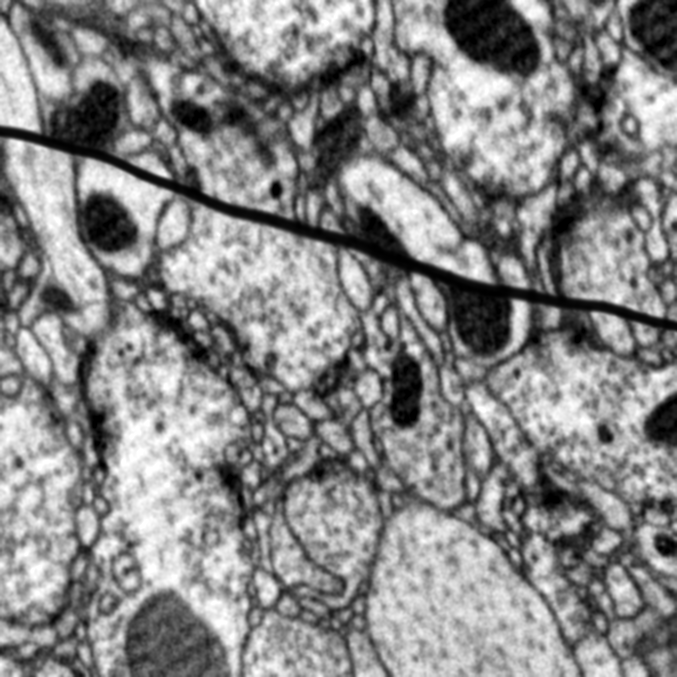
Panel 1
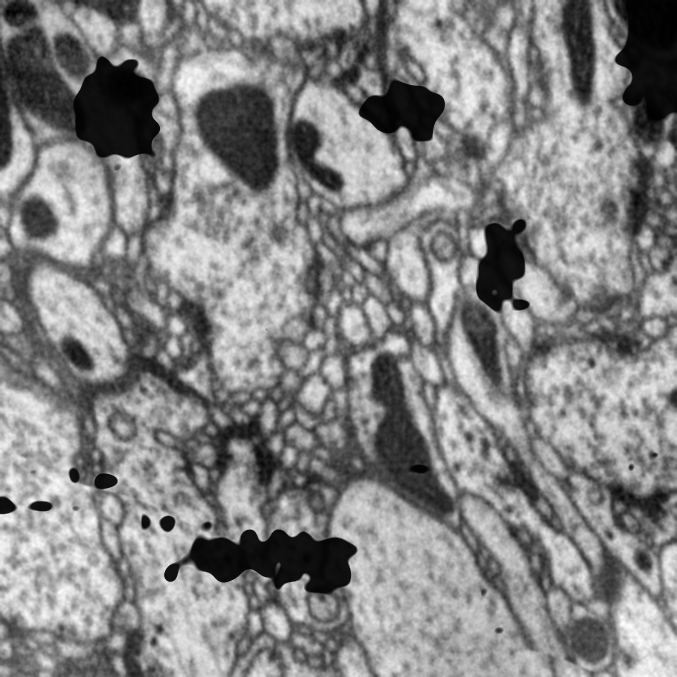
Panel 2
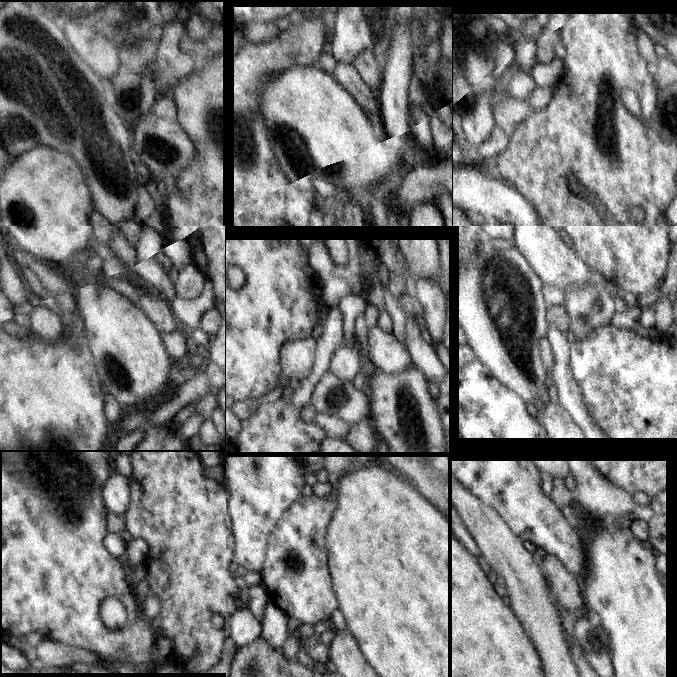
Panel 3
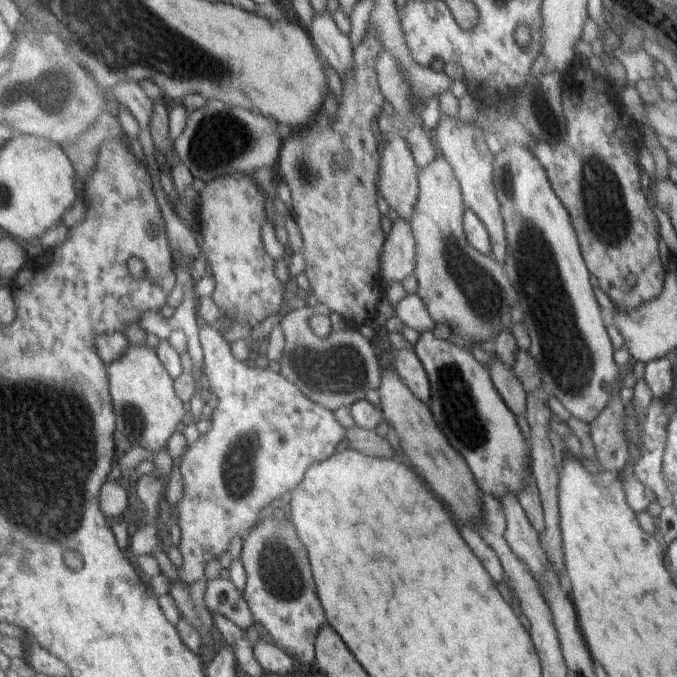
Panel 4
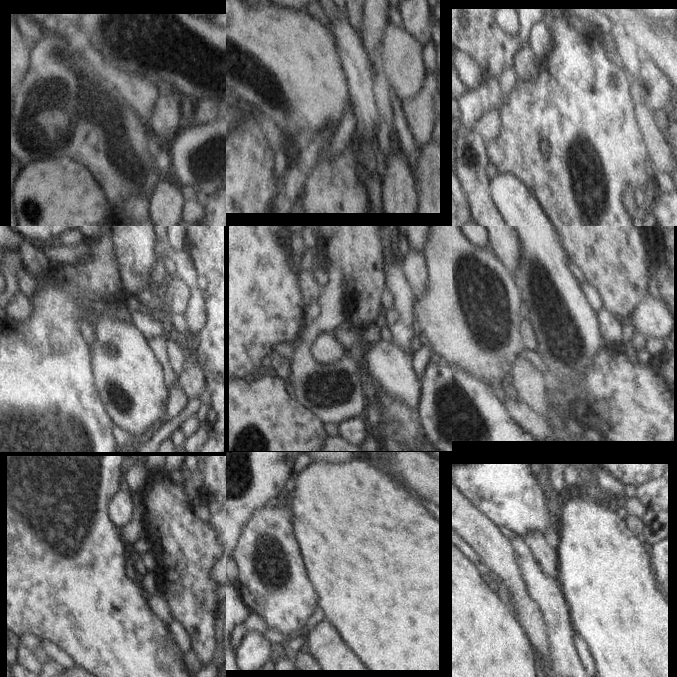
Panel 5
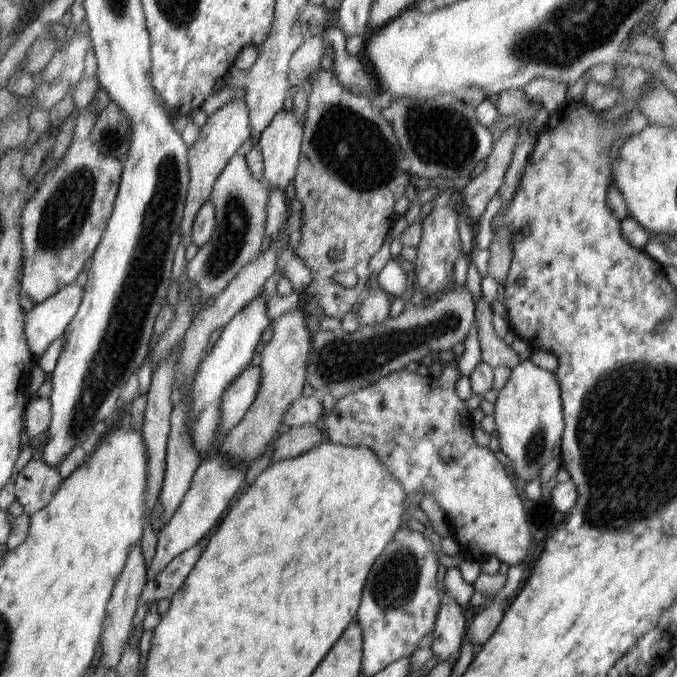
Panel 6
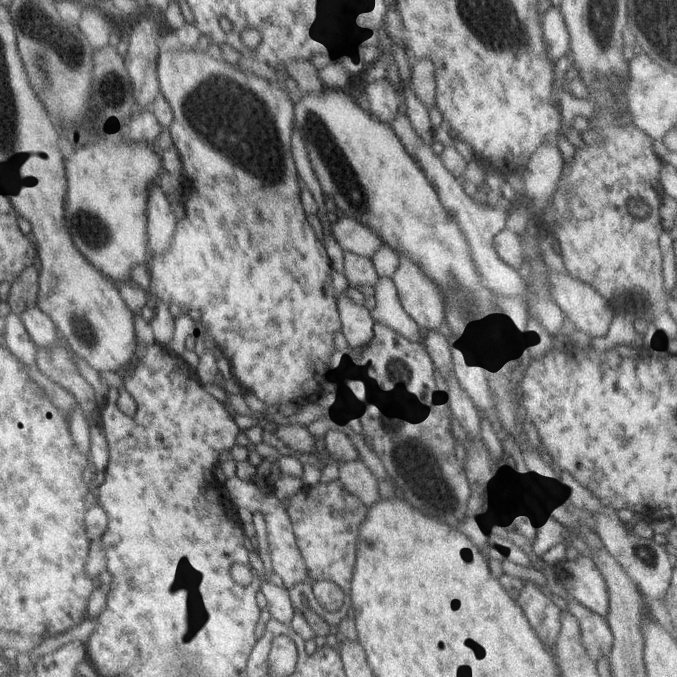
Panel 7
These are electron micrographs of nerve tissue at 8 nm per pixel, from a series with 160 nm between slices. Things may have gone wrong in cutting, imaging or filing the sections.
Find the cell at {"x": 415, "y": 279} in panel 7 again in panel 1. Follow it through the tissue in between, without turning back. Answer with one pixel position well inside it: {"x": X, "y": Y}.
{"x": 432, "y": 303}

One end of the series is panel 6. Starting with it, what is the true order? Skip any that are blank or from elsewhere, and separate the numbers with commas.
6, 4, 5, 3, 2, 7, 1

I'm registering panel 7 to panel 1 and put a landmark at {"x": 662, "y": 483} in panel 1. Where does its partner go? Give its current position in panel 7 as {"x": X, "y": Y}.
{"x": 654, "y": 497}

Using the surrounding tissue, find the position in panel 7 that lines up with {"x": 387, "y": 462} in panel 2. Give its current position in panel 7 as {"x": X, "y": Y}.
{"x": 402, "y": 467}

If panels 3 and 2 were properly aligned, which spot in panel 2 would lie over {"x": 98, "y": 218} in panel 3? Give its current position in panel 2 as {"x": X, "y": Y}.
{"x": 95, "y": 213}

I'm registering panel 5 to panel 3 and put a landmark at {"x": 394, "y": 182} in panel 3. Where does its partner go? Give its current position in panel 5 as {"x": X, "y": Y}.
{"x": 371, "y": 167}

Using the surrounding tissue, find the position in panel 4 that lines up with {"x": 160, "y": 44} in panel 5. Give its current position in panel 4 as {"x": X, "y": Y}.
{"x": 139, "y": 28}

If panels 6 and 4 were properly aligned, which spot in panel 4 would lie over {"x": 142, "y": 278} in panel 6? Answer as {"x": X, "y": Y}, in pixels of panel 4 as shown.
{"x": 534, "y": 278}

